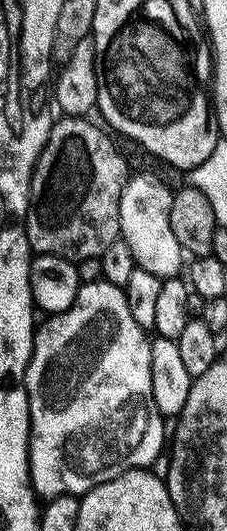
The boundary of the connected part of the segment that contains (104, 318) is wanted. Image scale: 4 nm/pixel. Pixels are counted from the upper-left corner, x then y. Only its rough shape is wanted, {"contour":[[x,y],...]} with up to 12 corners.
{"contour":[[124,287],[45,317],[24,374],[41,499],[164,446]]}

